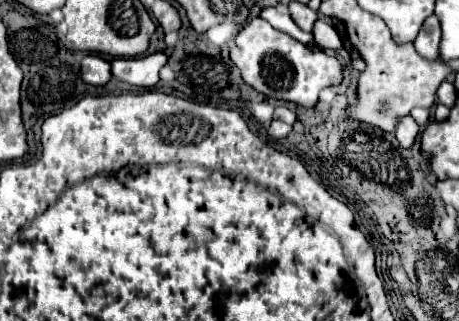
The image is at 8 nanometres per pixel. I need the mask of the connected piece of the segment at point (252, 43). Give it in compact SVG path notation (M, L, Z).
M250 17L230 41L230 59L242 71L242 79L256 91L272 99L294 101L302 107L314 107L324 87L342 81L342 67L336 57L326 55L316 45L302 45L260 17Z

